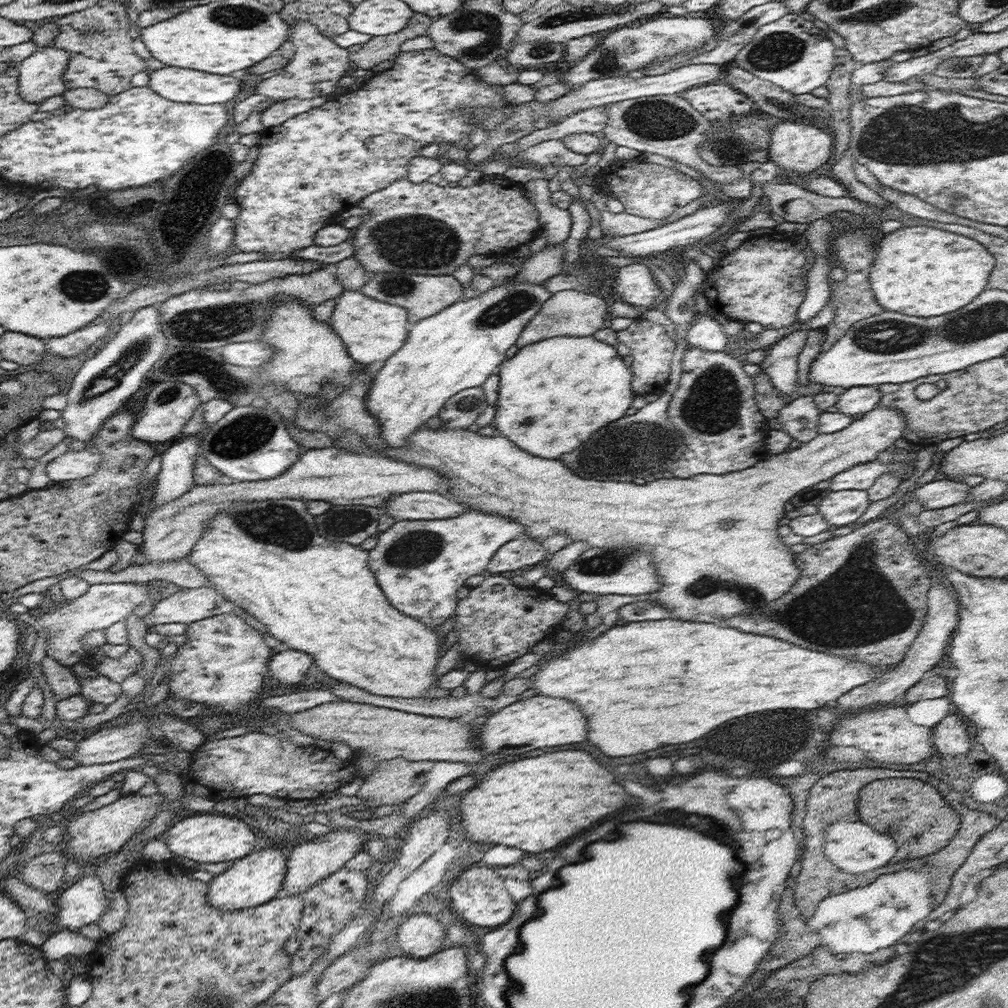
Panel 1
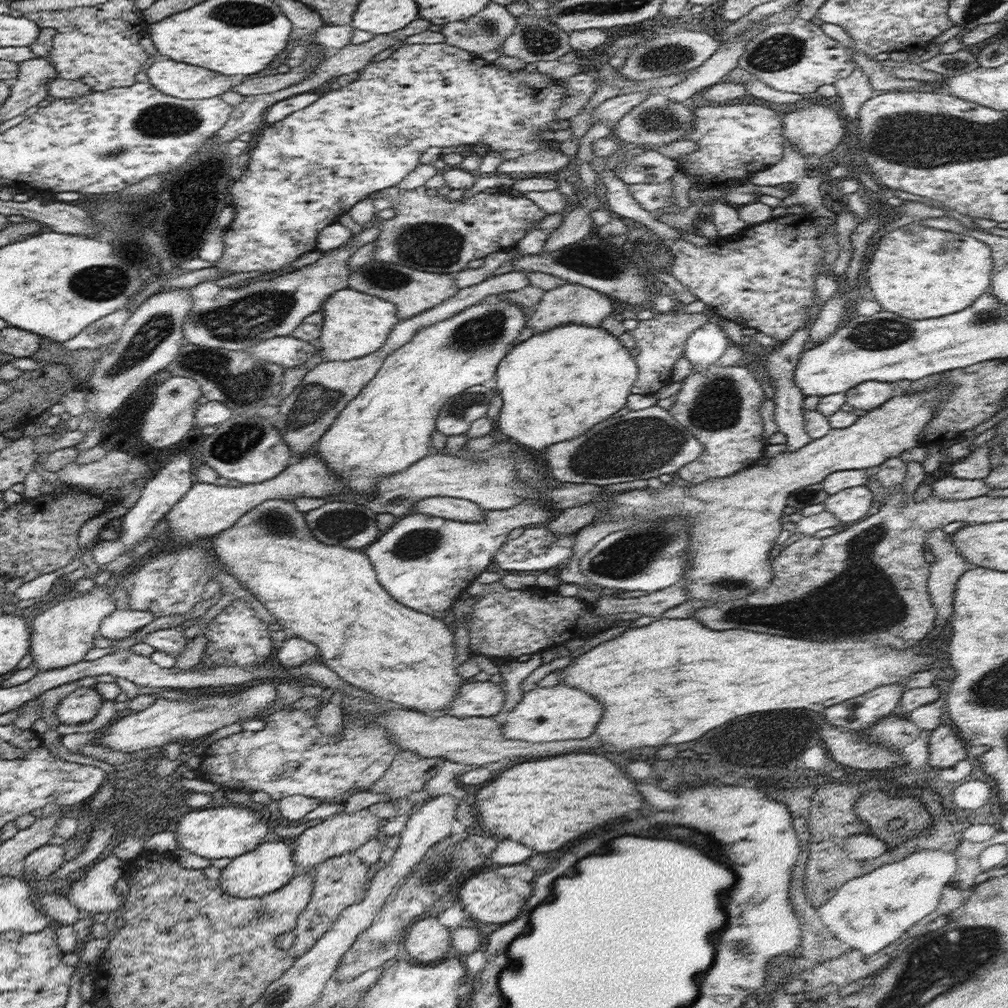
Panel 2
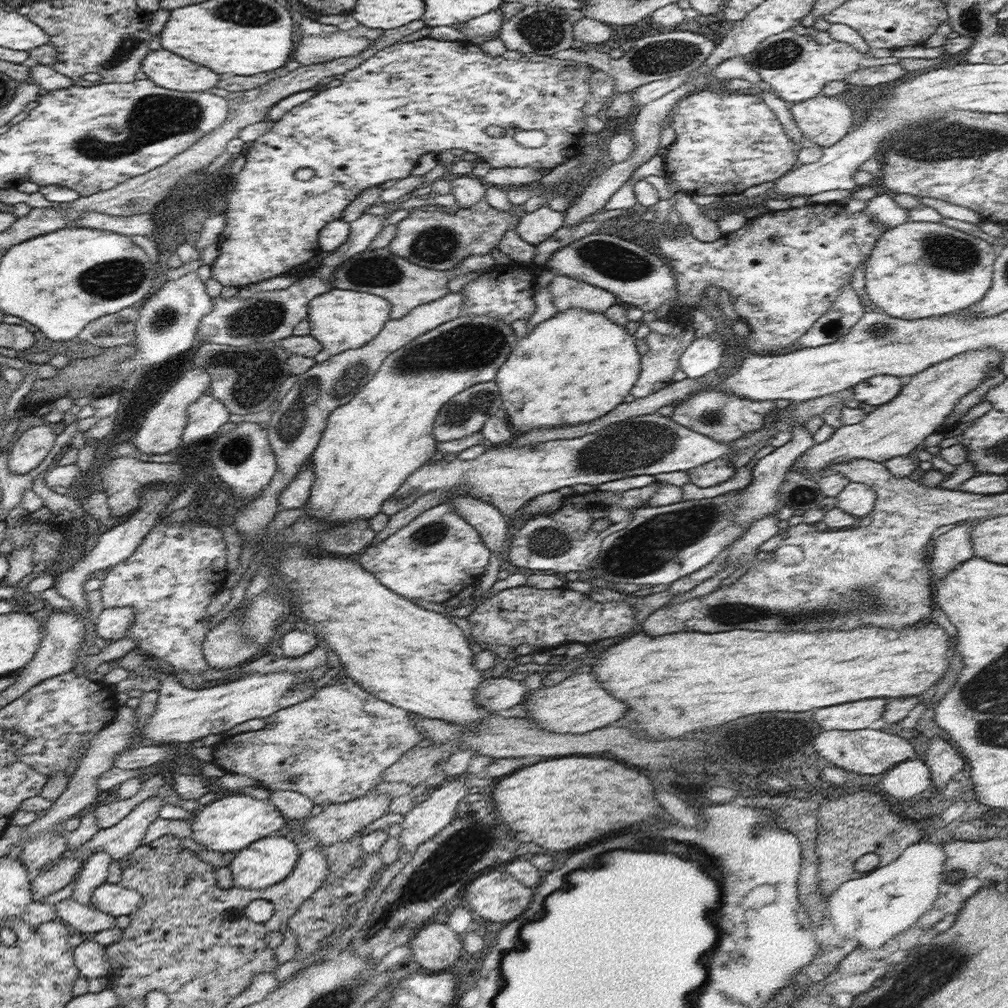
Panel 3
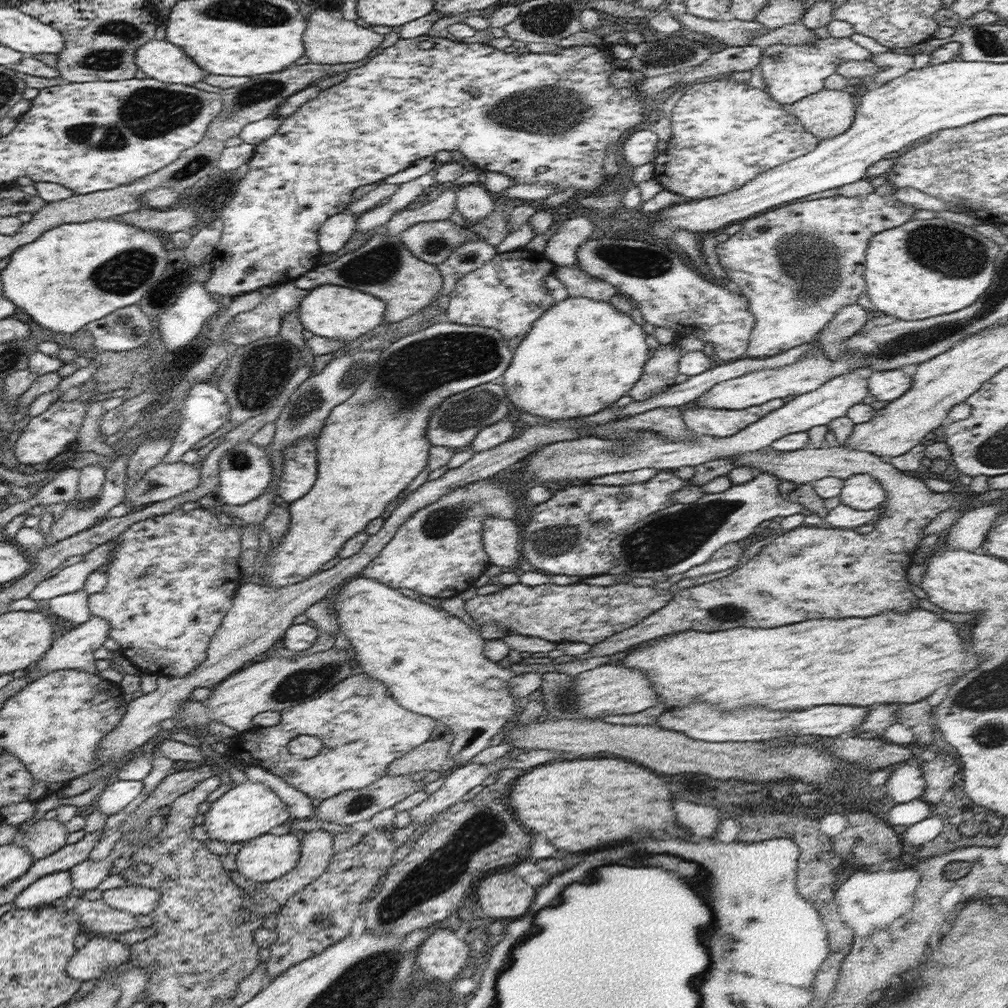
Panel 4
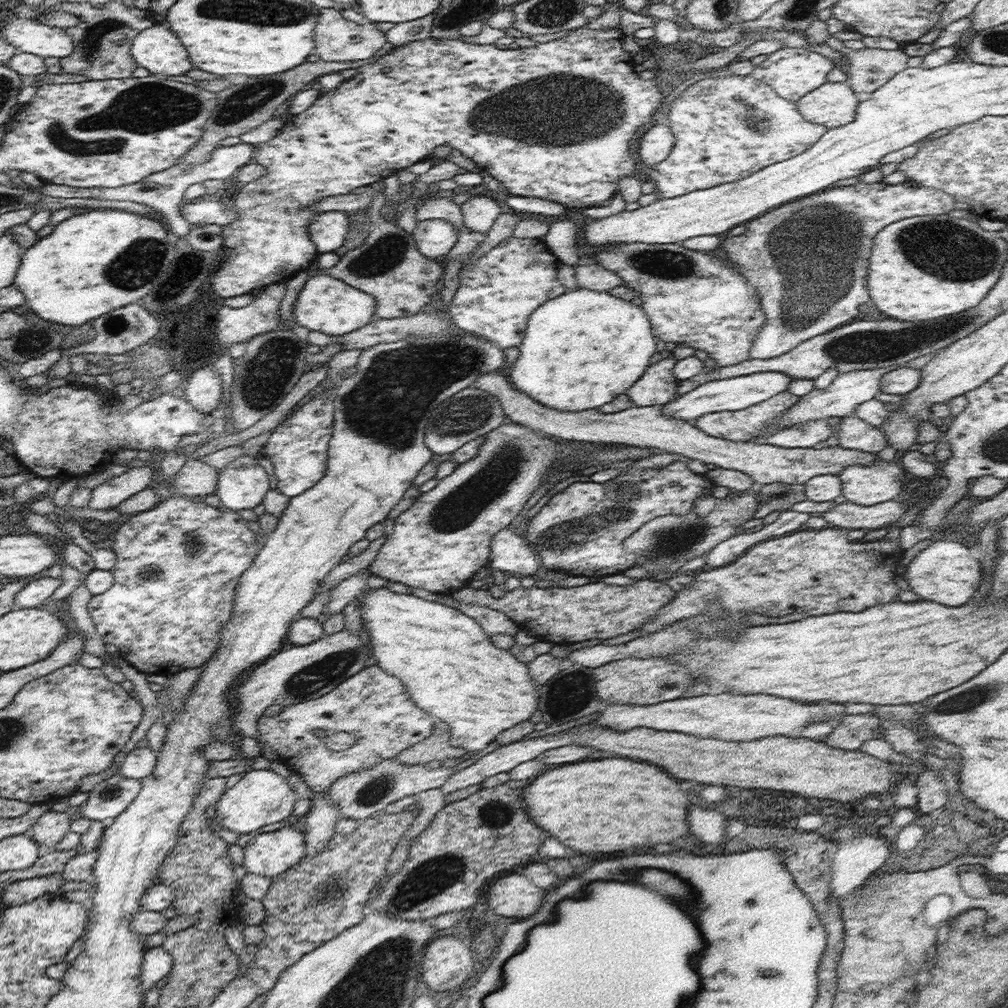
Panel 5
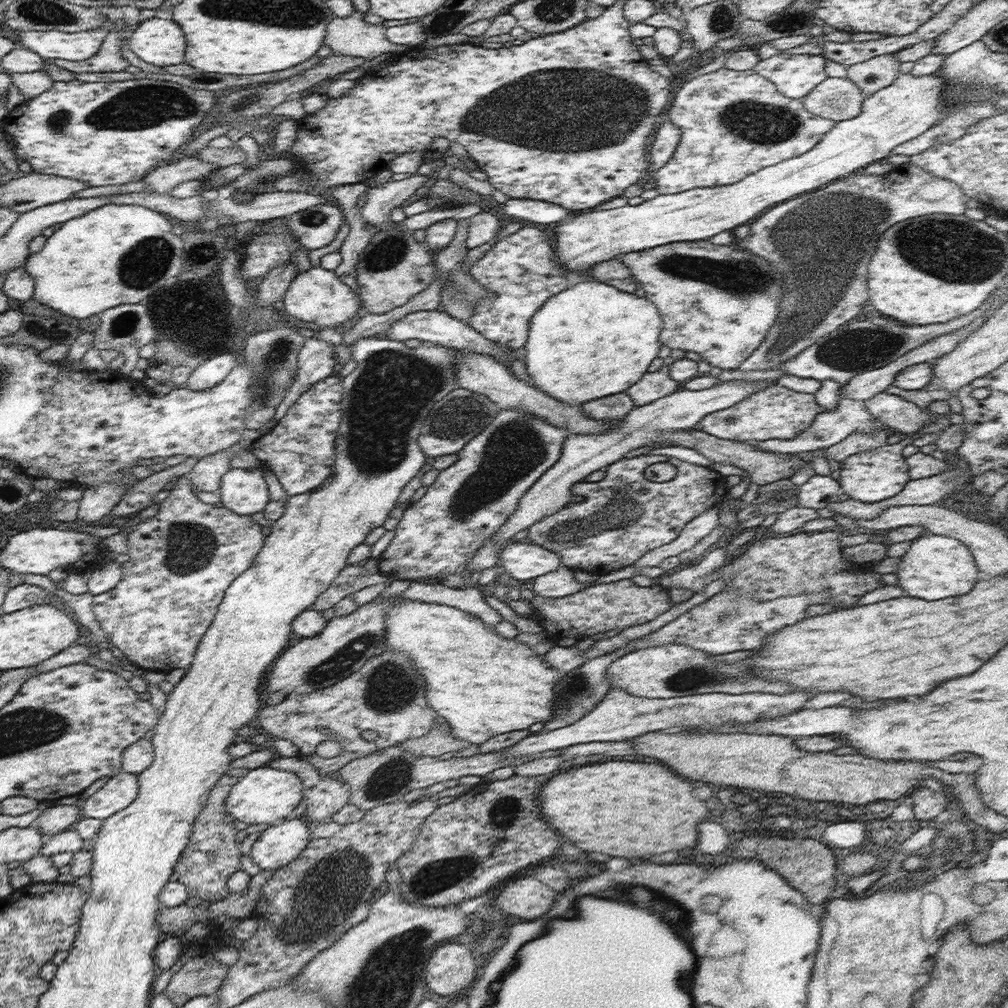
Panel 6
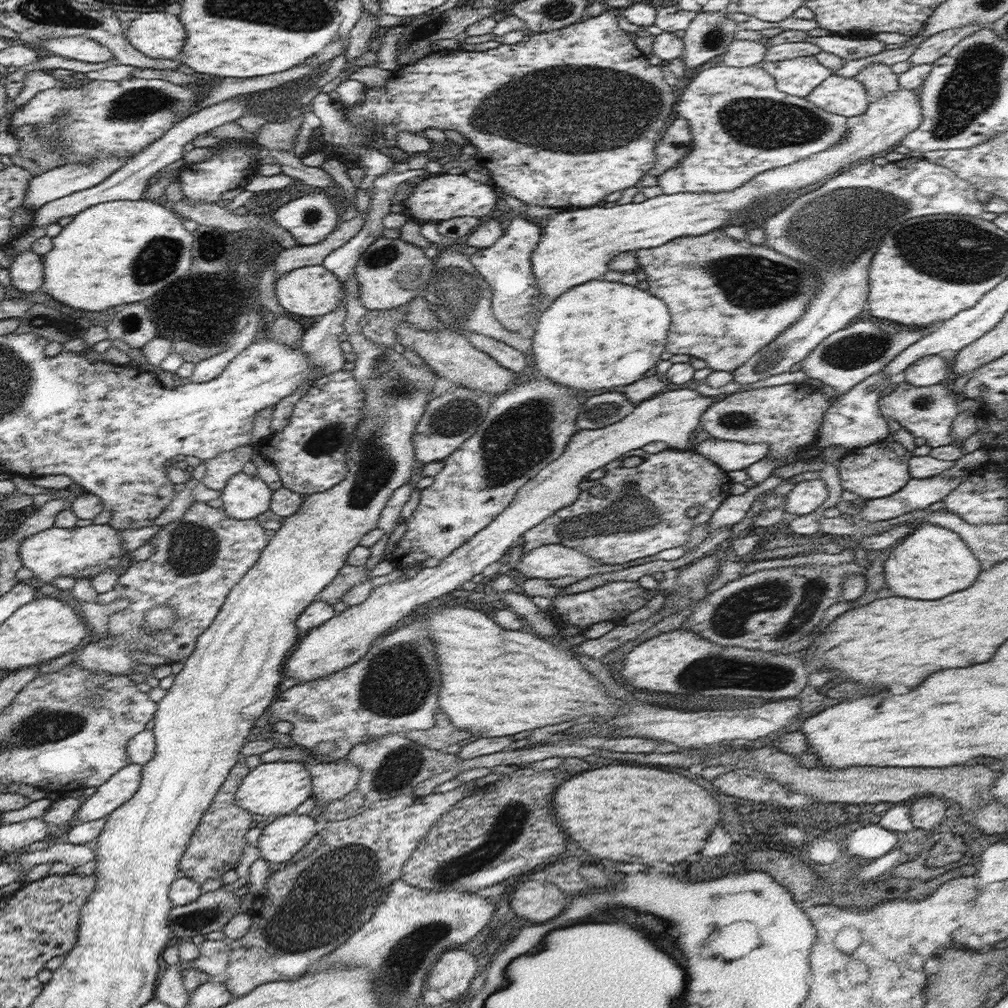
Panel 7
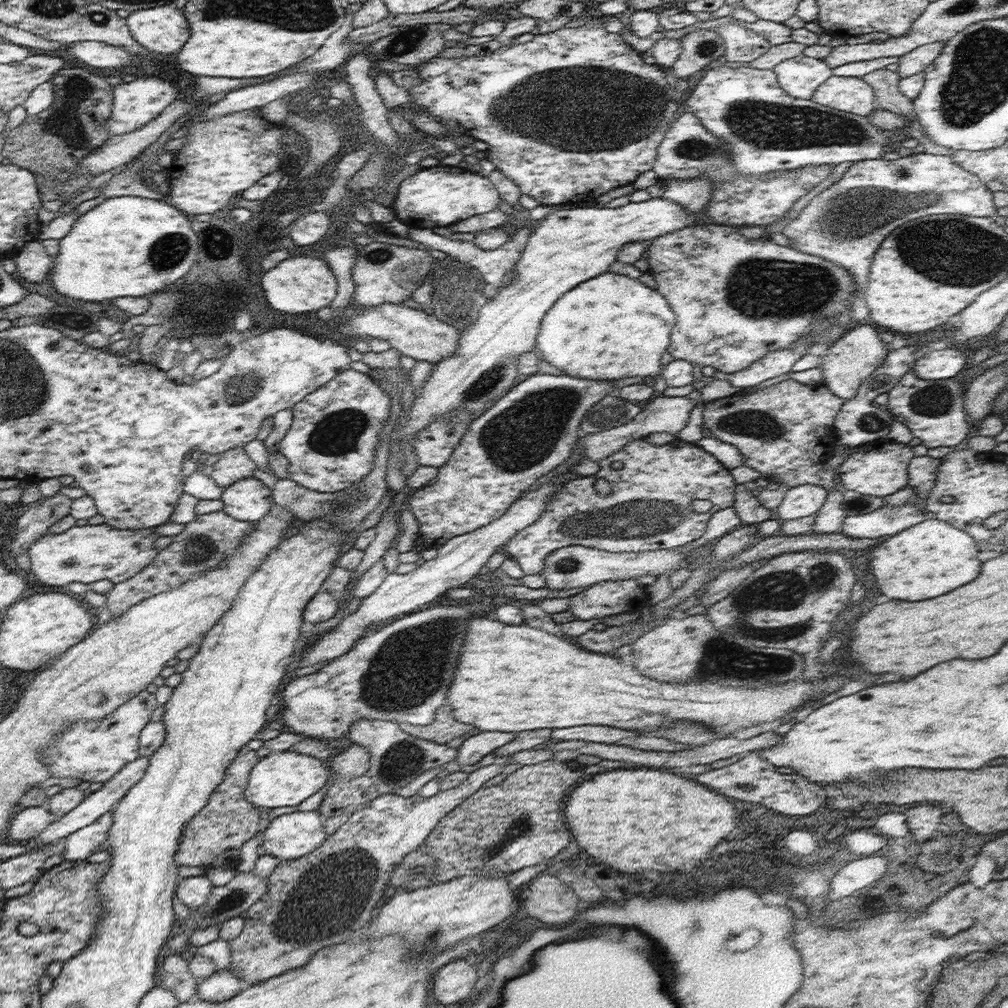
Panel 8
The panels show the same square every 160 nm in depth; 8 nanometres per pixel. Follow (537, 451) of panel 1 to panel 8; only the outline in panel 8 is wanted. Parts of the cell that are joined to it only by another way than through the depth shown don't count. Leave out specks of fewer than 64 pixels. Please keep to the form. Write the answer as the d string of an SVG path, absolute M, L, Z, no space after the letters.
M608 271L581 282L552 306L541 320L536 347L541 354L544 350L543 360L568 376L592 380L631 376L656 379L674 322L672 308L656 290L644 286L640 280Z

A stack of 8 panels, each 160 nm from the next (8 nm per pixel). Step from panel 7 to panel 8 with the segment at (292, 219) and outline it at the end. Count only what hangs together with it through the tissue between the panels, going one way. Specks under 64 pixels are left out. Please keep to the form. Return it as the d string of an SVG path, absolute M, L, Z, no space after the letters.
M306 212L300 214L289 226L290 238L300 246L310 246L326 240L331 220L324 212Z

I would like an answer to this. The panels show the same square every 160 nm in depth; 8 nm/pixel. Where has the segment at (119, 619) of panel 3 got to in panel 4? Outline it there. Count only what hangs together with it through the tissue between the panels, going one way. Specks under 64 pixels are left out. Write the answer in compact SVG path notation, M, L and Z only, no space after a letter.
M91 616L84 624L68 626L54 638L50 648L43 654L42 658L26 669L26 675L31 680L44 676L56 669L78 669L92 674L99 674L95 665L94 651L98 650L104 641L109 638L109 622L105 618Z

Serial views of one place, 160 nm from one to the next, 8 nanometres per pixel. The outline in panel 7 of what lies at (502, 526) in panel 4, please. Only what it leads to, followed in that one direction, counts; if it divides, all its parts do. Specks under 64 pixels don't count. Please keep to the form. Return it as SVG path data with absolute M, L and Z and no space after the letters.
M545 545L520 552L517 570L528 578L545 578L546 580L575 576L579 579L592 576L592 568L602 566L605 562L590 558L583 552L561 545Z

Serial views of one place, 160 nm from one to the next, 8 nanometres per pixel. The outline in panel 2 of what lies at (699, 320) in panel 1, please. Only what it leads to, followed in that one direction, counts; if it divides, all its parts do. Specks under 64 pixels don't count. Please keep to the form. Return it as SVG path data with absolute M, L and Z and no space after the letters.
M708 322L690 335L685 344L684 357L690 361L692 369L701 371L718 361L730 343L723 327L717 322Z

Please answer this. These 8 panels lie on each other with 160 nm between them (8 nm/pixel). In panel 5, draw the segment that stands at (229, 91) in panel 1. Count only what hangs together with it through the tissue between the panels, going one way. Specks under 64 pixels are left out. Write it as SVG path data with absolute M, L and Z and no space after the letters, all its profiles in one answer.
M156 23L137 34L131 55L137 67L158 76L186 75L192 68L186 47L165 23Z

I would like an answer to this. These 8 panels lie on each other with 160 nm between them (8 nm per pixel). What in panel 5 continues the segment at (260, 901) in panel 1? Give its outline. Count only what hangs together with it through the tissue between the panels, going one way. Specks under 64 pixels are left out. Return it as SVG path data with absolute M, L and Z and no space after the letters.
M288 825L256 834L244 847L243 866L248 873L271 878L286 872L305 856L305 833Z

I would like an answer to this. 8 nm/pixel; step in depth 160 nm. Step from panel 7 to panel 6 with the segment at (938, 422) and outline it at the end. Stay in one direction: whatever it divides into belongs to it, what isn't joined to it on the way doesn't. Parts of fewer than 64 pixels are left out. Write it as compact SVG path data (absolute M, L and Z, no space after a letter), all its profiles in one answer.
M879 392L863 403L876 422L889 431L899 431L903 436L913 435L937 418L932 416L928 408L922 409L900 396L886 392Z

